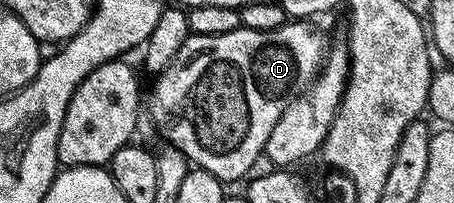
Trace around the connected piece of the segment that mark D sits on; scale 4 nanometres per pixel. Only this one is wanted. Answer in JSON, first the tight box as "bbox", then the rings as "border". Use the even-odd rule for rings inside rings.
{"bbox":[146,22,326,182],"border":[[[286,22],[274,30],[250,30],[241,26],[230,34],[218,34],[217,36],[189,35],[188,41],[178,50],[178,54],[166,66],[166,70],[155,77],[156,85],[152,88],[152,97],[149,100],[147,97],[146,100],[146,107],[154,116],[159,135],[171,147],[181,148],[195,167],[206,169],[210,174],[217,176],[221,182],[229,182],[228,180],[243,181],[246,177],[246,170],[253,165],[255,159],[262,155],[266,146],[266,138],[270,138],[270,130],[274,130],[274,122],[278,122],[278,118],[282,118],[282,110],[286,101],[293,96],[299,96],[311,84],[317,72],[320,71],[320,65],[324,63],[326,55],[324,40],[308,24],[311,23]]]}

